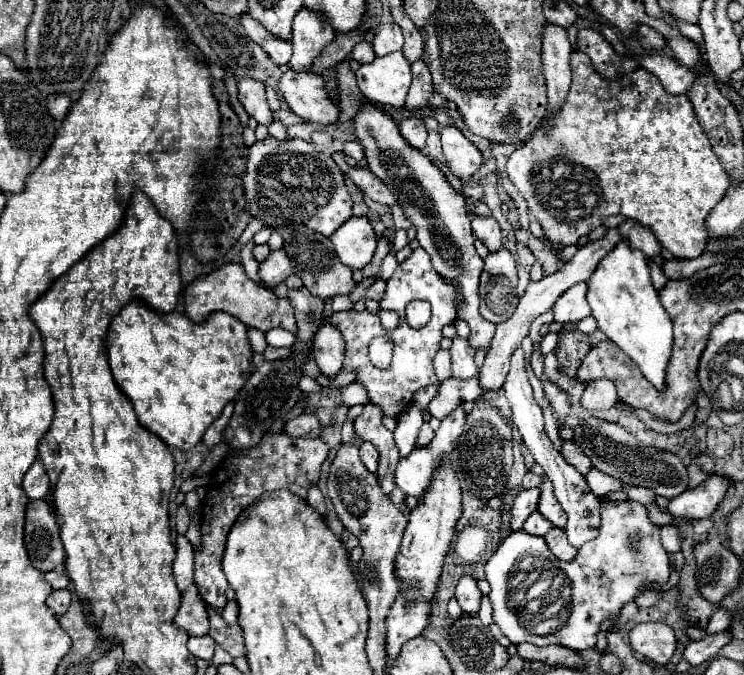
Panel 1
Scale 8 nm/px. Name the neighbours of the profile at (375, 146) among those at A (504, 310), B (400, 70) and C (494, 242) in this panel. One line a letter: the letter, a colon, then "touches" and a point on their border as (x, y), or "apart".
A: touches (480, 297)
B: touches (370, 100)
C: touches (471, 227)

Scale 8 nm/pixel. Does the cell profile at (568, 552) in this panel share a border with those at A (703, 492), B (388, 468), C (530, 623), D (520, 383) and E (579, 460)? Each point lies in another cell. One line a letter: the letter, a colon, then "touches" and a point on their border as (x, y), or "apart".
A: apart
B: apart
C: touches (556, 555)
D: touches (568, 540)
E: apart

